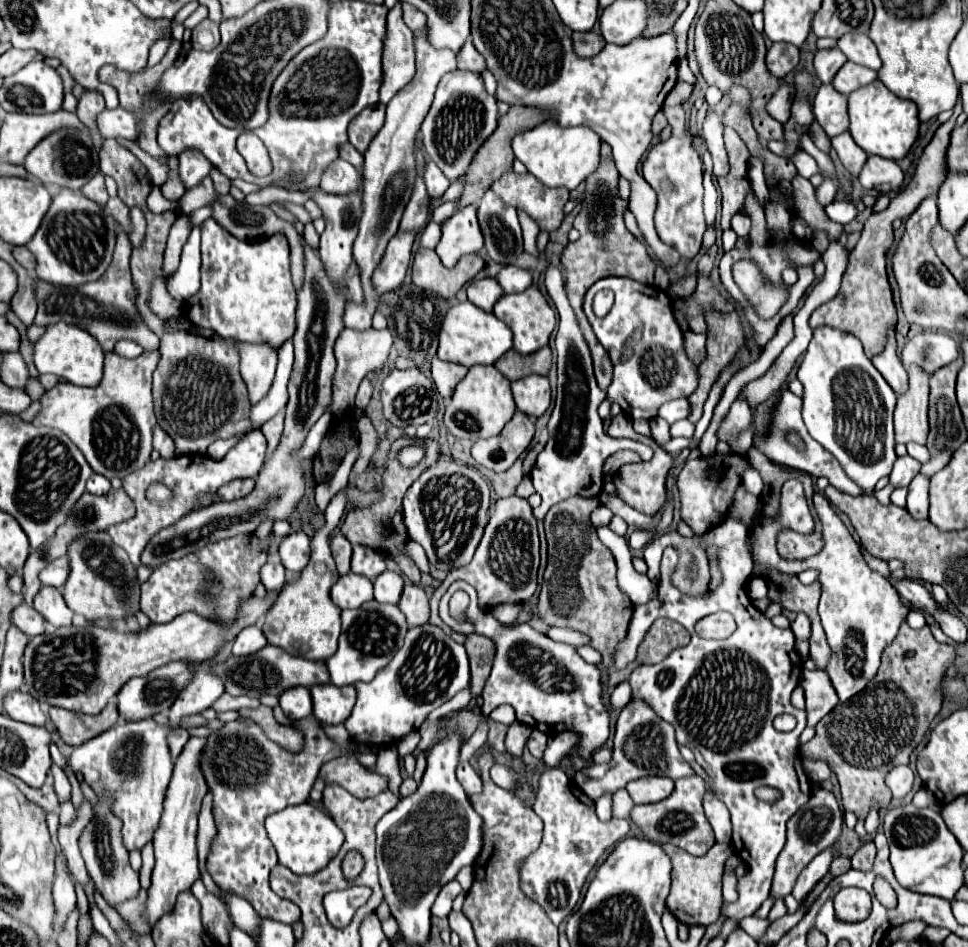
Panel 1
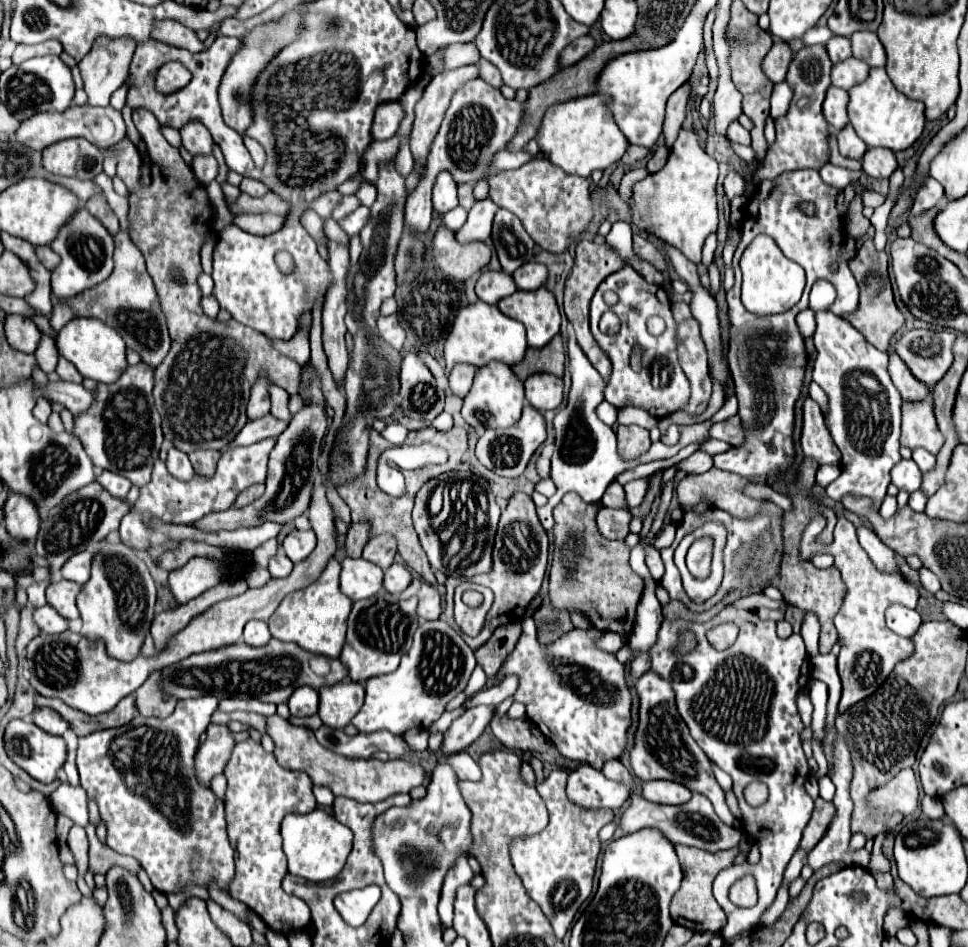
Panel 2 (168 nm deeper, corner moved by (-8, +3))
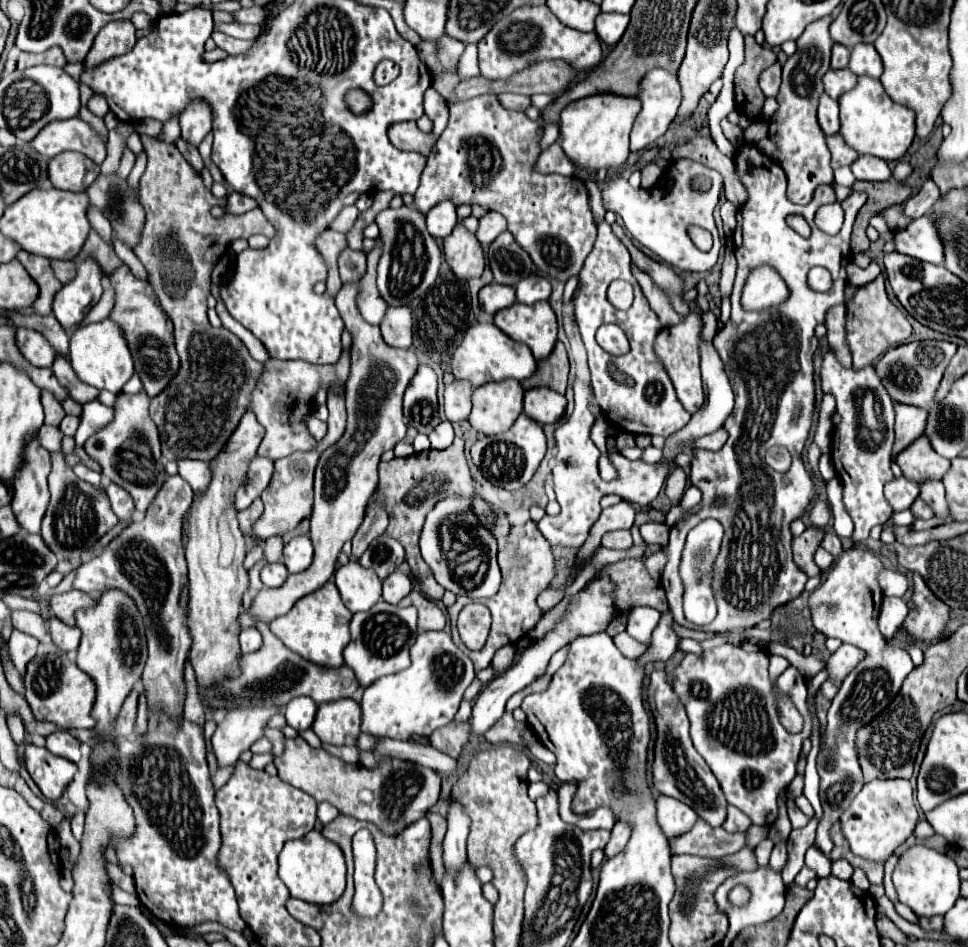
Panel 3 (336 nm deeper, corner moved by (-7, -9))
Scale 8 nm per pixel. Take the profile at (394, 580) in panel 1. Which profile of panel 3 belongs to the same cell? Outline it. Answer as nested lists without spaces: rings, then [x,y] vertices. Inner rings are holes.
[[[394,571],[392,575],[388,575],[388,577],[384,579],[384,593],[382,593],[382,599],[388,601],[390,605],[398,605],[410,591],[412,591],[410,579],[408,579],[404,573]]]

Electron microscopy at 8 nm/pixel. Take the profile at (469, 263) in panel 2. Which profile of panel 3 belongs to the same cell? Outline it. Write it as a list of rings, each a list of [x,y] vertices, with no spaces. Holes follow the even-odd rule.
[[[460,223],[444,239],[442,253],[444,253],[444,259],[450,265],[452,273],[458,279],[468,281],[472,277],[480,277],[484,271],[482,247],[480,247],[478,239],[474,237],[474,233],[464,229]]]

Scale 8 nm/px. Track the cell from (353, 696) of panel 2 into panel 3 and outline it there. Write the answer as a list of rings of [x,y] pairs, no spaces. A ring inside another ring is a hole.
[[[354,699],[322,703],[312,729],[322,743],[354,745],[360,733],[360,705]]]

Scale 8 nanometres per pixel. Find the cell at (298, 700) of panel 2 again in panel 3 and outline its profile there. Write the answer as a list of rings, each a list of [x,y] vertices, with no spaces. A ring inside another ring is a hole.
[[[308,697],[292,699],[292,701],[286,705],[286,721],[288,721],[288,725],[294,727],[296,731],[308,729],[308,727],[312,727],[312,723],[314,723],[316,709],[318,709],[318,705],[316,705],[312,699],[308,699]]]

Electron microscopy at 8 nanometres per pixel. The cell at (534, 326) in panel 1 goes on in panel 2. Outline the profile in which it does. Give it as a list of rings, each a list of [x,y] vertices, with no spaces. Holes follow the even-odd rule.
[[[545,287],[537,291],[515,291],[497,303],[503,315],[517,319],[527,329],[529,347],[545,347],[561,325],[559,307],[555,297]]]

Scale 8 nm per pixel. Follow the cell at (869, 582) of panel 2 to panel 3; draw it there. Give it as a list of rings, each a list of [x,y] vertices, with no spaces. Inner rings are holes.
[[[832,533],[824,535],[820,547],[834,557],[834,565],[830,567],[828,575],[822,577],[820,587],[810,595],[810,611],[814,627],[822,631],[826,637],[836,637],[842,643],[856,645],[866,653],[866,657],[852,669],[852,673],[844,679],[840,691],[832,699],[832,705],[828,709],[828,725],[818,755],[820,799],[824,807],[824,817],[818,825],[814,845],[826,857],[830,857],[830,851],[834,849],[830,829],[864,785],[854,749],[856,731],[862,725],[870,723],[896,697],[902,681],[914,669],[914,663],[902,647],[884,641],[878,629],[878,615],[884,599],[884,593],[878,583],[878,573],[884,569],[882,561],[872,551],[866,549],[864,551],[842,549],[840,537]]]

